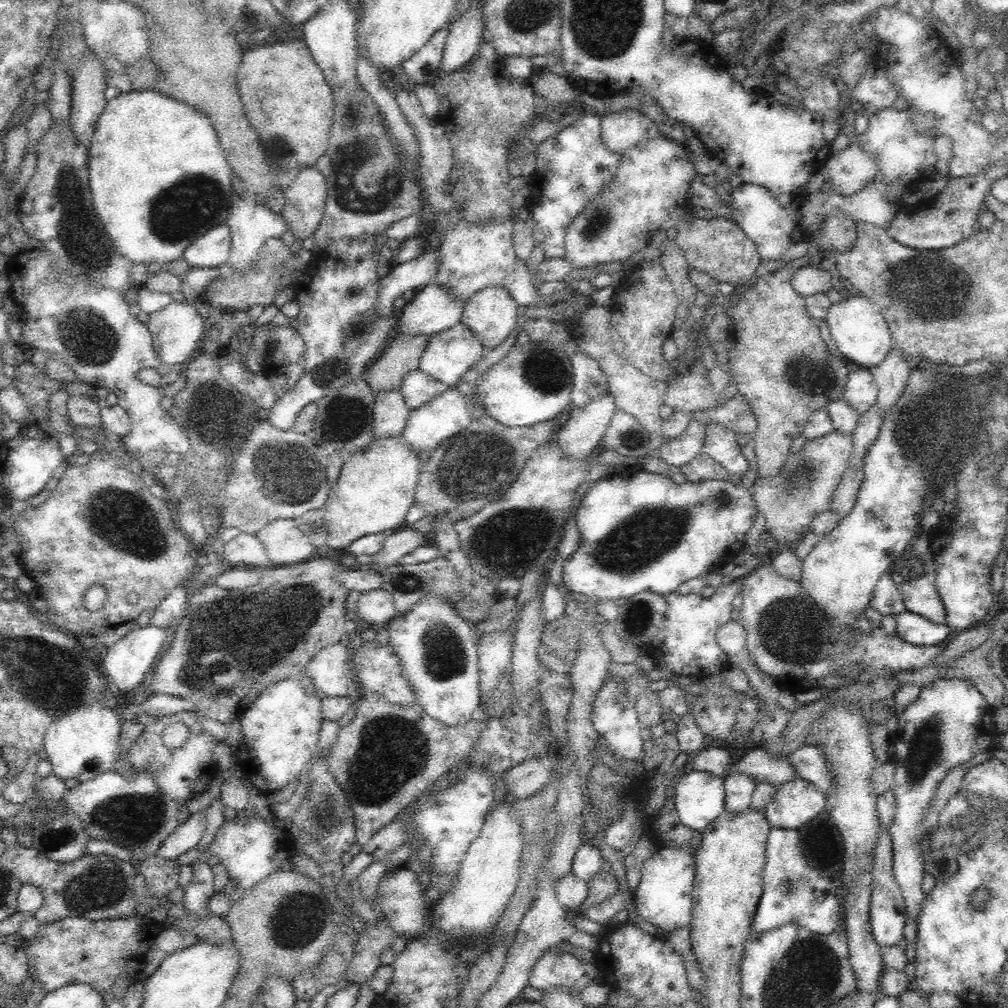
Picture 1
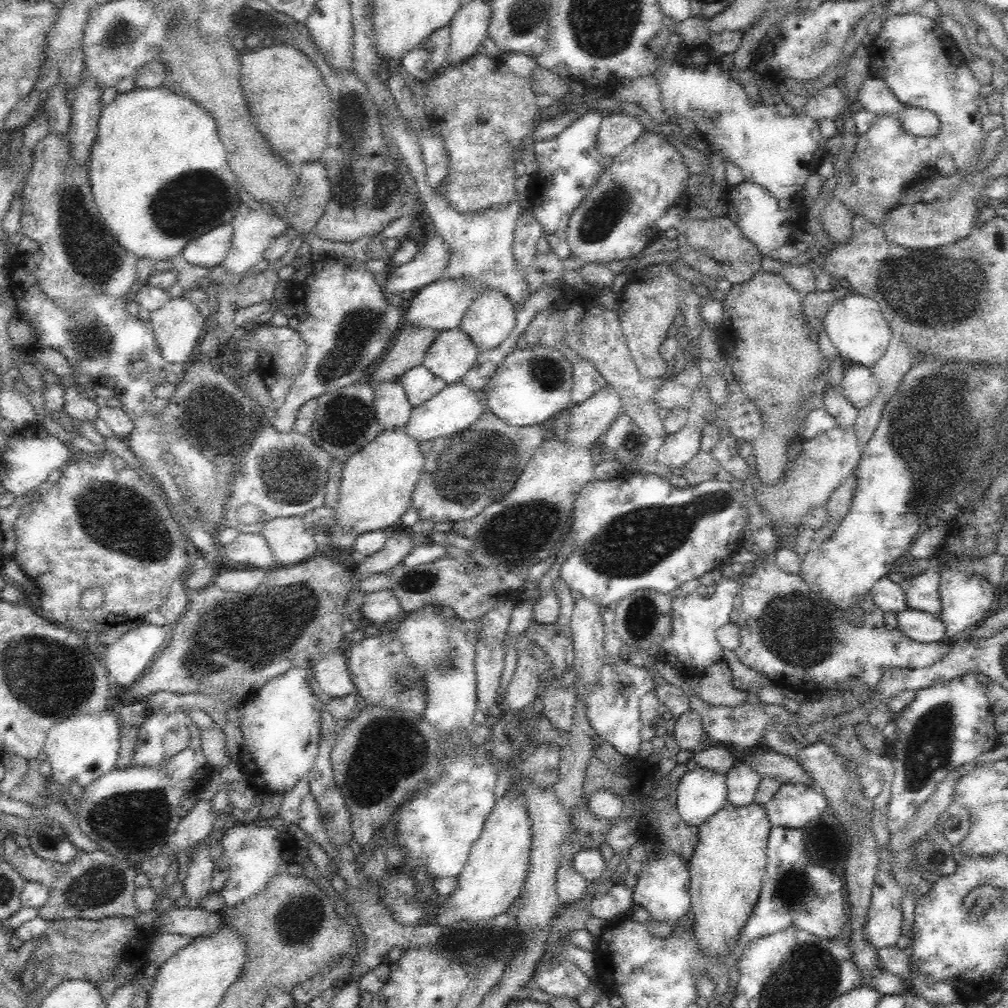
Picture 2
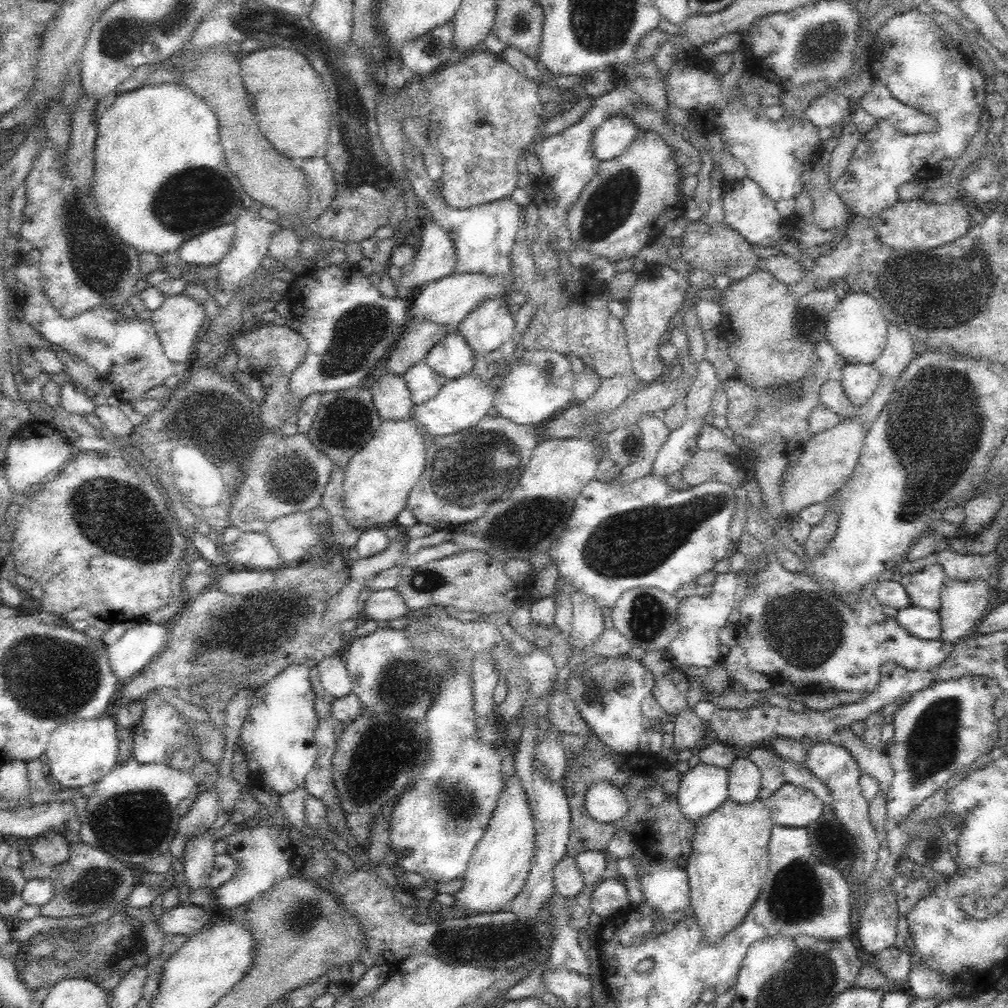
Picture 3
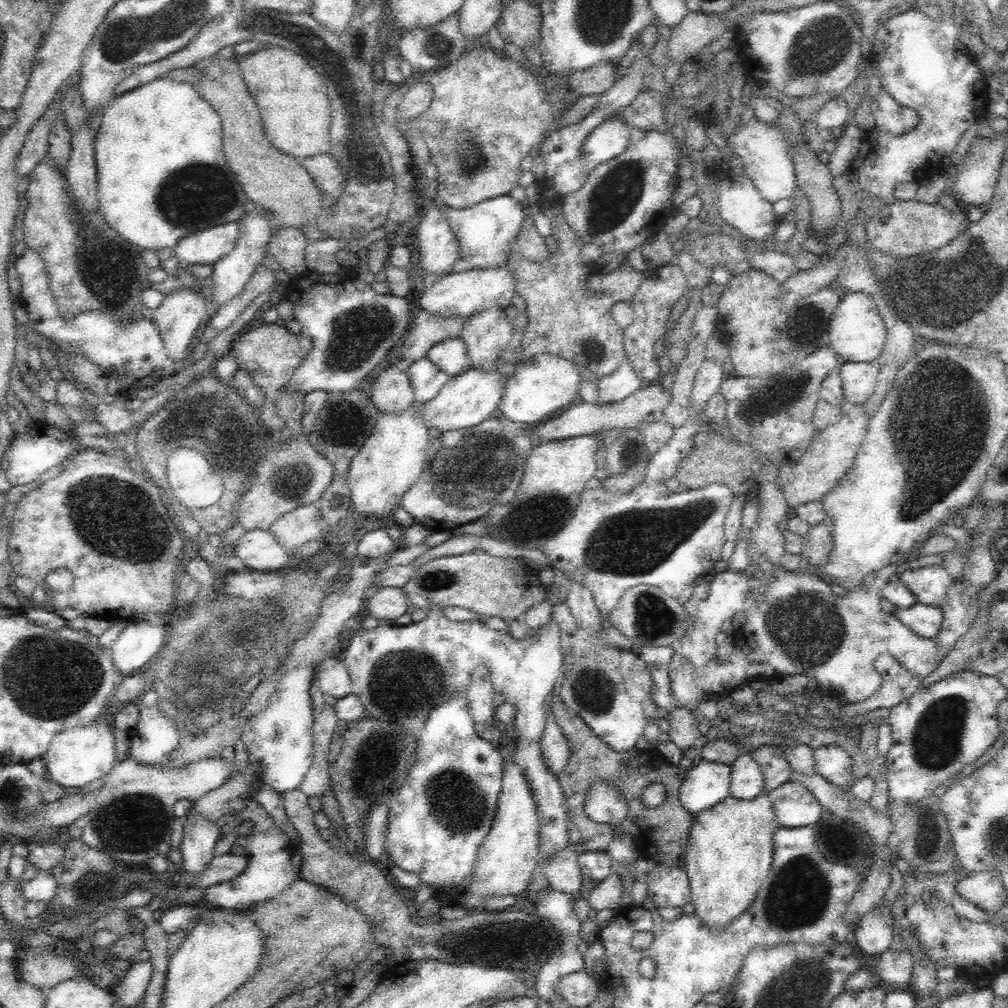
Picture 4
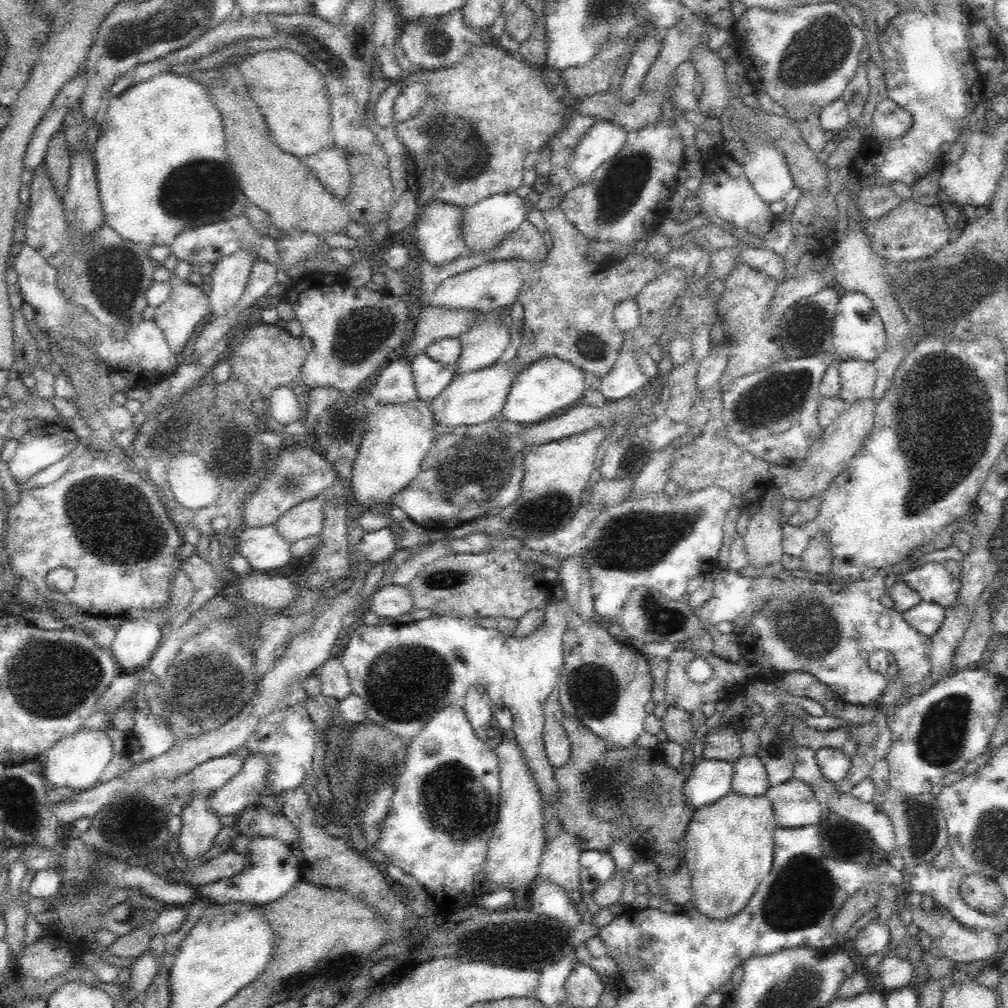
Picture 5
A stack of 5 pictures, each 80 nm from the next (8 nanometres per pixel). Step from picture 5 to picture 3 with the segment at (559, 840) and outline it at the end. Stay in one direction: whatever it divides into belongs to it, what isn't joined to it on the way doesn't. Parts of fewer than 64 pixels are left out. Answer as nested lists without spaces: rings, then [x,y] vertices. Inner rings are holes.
[[[568,854],[558,861],[553,870],[555,892],[560,898],[576,896],[585,886],[576,859]]]

